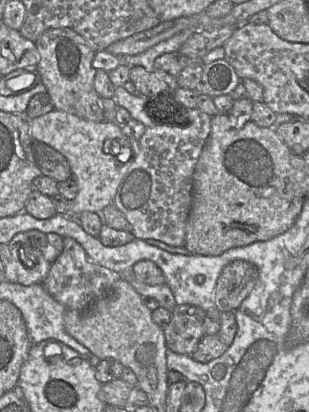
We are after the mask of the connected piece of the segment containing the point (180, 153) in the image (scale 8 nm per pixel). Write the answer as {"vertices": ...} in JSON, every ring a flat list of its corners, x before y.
{"vertices":[[199,109,187,111,189,126,153,126,139,140,139,153,124,175,113,200,132,226,135,238,155,239,173,247,185,245,186,224,191,210,193,174,203,147,211,133,212,117]]}

